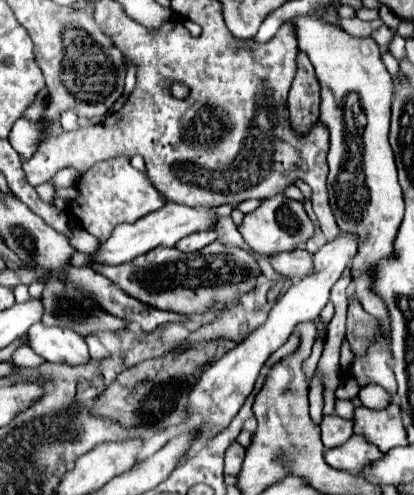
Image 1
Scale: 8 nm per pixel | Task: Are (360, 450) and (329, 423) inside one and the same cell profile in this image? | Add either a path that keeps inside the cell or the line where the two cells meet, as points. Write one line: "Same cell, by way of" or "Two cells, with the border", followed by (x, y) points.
Two cells, with the border (325, 449), (340, 447), (342, 444), (344, 444), (344, 442), (347, 442), (355, 433)

